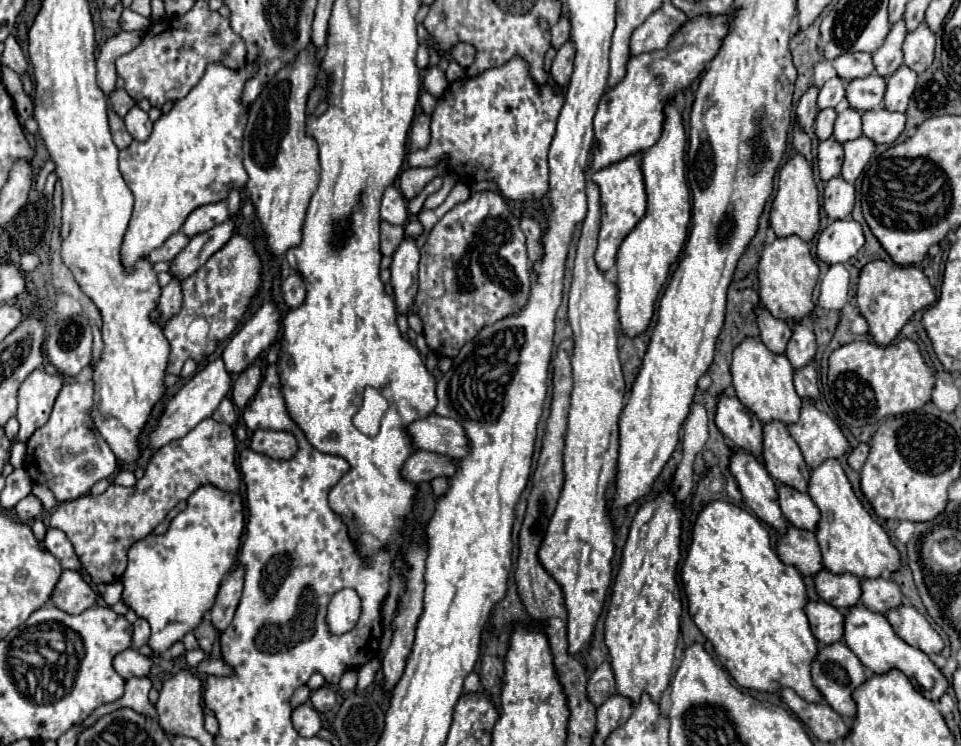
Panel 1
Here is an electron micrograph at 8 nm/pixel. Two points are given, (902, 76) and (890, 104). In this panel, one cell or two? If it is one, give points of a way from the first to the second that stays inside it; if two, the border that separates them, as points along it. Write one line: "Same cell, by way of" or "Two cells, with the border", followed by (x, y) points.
Same cell, by way of (895, 79)

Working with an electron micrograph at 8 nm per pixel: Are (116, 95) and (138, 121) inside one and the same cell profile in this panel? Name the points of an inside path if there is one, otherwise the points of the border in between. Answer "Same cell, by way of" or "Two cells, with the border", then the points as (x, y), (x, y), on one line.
Two cells, with the border (123, 118), (127, 115), (127, 112), (129, 112), (129, 110), (133, 106), (136, 106), (137, 104)

